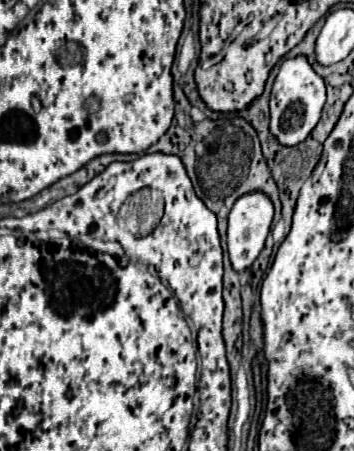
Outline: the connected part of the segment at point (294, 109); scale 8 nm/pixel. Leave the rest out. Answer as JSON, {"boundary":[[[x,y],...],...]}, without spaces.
{"boundary":[[[305,56],[283,60],[281,70],[275,78],[271,102],[269,102],[269,130],[281,146],[297,146],[303,142],[321,118],[325,104],[325,82],[309,66]]]}

